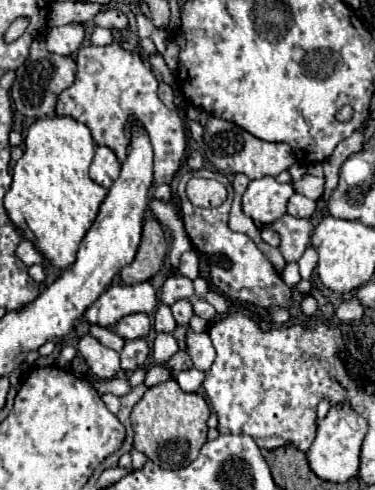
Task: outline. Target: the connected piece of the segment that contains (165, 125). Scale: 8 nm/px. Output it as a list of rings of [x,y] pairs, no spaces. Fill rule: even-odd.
[[[116,34],[116,42],[110,46],[86,46],[78,50],[76,82],[58,96],[56,114],[68,114],[84,122],[90,128],[94,142],[108,144],[116,152],[120,162],[126,160],[128,156],[126,148],[130,144],[124,126],[128,124],[128,118],[134,116],[136,120],[140,120],[138,126],[144,128],[154,150],[152,186],[170,184],[186,150],[184,122],[174,110],[168,110],[158,98],[158,80],[152,74],[150,66],[148,64],[144,66],[140,56],[122,50],[118,44],[120,40],[122,36]]]

